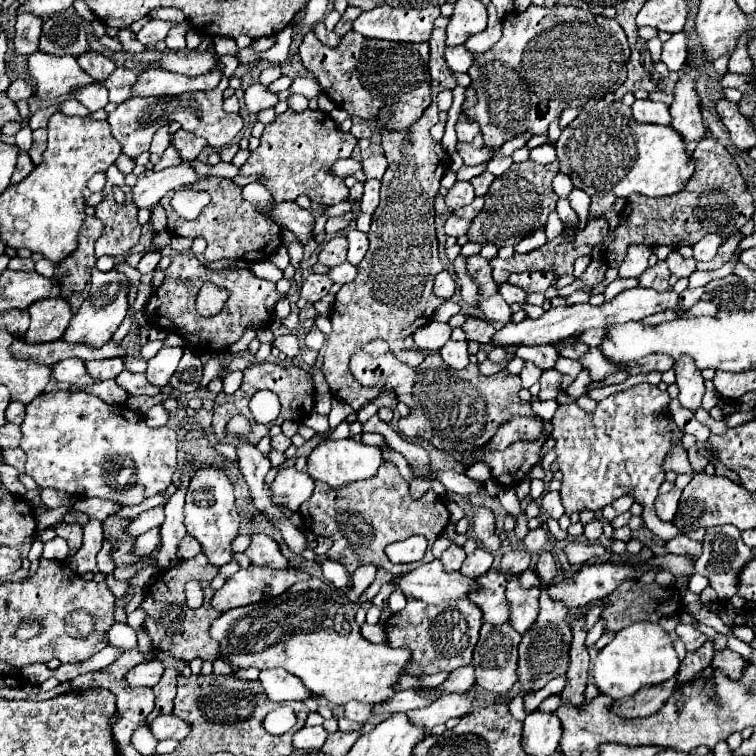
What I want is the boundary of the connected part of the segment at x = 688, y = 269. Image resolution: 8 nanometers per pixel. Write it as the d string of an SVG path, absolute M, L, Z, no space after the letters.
M672 251L672 253L666 257L666 263L668 263L670 273L676 275L678 279L682 279L682 277L690 277L690 273L696 269L696 261L694 261L694 257L684 259L684 257L678 255L676 251Z

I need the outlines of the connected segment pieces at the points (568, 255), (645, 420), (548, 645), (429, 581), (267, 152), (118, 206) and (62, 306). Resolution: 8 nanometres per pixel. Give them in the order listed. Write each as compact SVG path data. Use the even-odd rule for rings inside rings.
M566 229L562 233L570 233L571 237L566 241L562 235L558 235L554 241L542 245L542 249L534 249L534 253L526 255L512 255L510 259L490 259L492 277L496 285L504 283L510 273L522 273L522 271L550 271L557 276L572 275L574 261L584 255L590 255L592 247L581 245L574 247L574 229Z
M640 383L632 389L626 389L622 393L614 393L608 399L600 401L594 413L582 411L578 405L560 405L552 417L552 437L556 441L554 451L556 451L556 463L562 473L562 487L560 487L560 497L562 505L566 509L566 515L572 513L582 513L584 509L588 511L600 511L602 507L610 505L614 499L622 495L632 495L643 507L641 515L644 525L658 535L662 541L670 541L678 535L678 527L674 527L668 521L658 519L654 499L658 495L658 487L664 481L664 471L662 471L662 461L670 451L670 443L674 437L682 437L682 431L674 425L674 419L670 417L666 405L670 397L668 393L662 393L656 385L650 383Z
M540 593L540 615L538 621L532 625L530 633L526 633L522 637L520 643L520 669L518 675L522 677L520 685L522 691L510 701L510 713L516 719L524 719L526 715L522 713L522 697L526 691L538 691L542 689L550 679L560 677L566 673L566 665L568 665L568 649L570 649L570 641L572 641L572 629L566 625L564 617L566 617L568 609L566 605L558 605L556 601L550 601L550 597L546 597L546 593Z
M438 559L422 563L420 567L400 575L398 579L392 579L390 583L406 597L416 597L424 603L434 605L438 605L438 601L464 599L468 591L476 589L474 579L464 577L460 573L446 573Z
M288 109L266 125L260 147L254 149L250 159L240 167L240 175L262 175L258 183L272 193L274 201L294 201L298 195L308 195L316 203L336 205L348 199L348 187L332 173L332 165L340 157L350 157L356 143L358 139L342 131L330 115L312 109L304 113Z
M112 165L110 169L106 169L106 185L104 185L102 193L104 193L104 201L102 201L100 205L96 205L96 217L104 223L104 231L102 231L102 235L96 239L96 255L98 255L98 257L100 257L100 255L124 257L124 255L128 255L128 251L138 243L138 239L140 239L140 229L142 229L142 227L140 227L138 219L136 219L138 209L136 209L134 203L132 203L130 187L124 183L124 173L122 173L116 165ZM114 187L120 187L120 189L124 191L124 195L126 195L126 201L124 201L124 203L116 203L114 193L112 193Z
M48 297L36 301L34 305L30 305L28 313L30 313L30 327L24 335L28 343L58 341L72 319L70 303L62 297Z

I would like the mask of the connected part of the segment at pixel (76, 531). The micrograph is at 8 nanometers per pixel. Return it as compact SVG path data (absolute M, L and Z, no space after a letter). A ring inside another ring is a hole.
M60 523L60 525L56 525L54 531L56 531L62 539L66 539L66 543L68 543L70 549L78 551L78 549L82 547L82 527L80 527L78 523L72 523L72 525Z

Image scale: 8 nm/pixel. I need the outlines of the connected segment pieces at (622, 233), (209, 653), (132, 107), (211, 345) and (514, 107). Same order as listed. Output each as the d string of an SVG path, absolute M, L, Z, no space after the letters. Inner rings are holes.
M706 137L698 143L692 153L694 175L686 187L668 197L644 197L628 195L626 211L620 213L620 225L614 229L614 241L604 251L604 263L612 269L618 269L626 257L630 245L644 243L648 247L656 245L688 245L698 243L706 233L736 233L754 213L752 195L748 193L740 169L734 157L712 137ZM660 241L660 243L652 243Z
M204 553L188 559L188 561L178 561L174 567L158 571L158 575L154 577L154 583L148 587L144 601L138 609L144 609L144 613L148 615L142 623L142 629L150 635L154 647L162 653L170 653L172 657L184 659L184 661L192 661L194 657L200 659L208 659L214 661L218 657L218 643L214 639L210 639L208 635L208 627L210 621L216 619L220 613L210 605L210 581L216 577L218 567L210 565L204 557ZM192 579L200 581L202 591L204 591L204 601L198 609L190 609L186 605L186 583Z
M229 54L220 56L220 61L225 65L222 79L218 87L210 91L194 91L194 93L184 93L178 97L130 97L124 103L120 103L108 115L108 123L112 127L114 139L122 145L122 153L136 159L142 151L150 147L150 141L154 135L154 123L170 123L170 121L178 121L184 131L204 137L210 147L220 149L228 145L244 125L240 115L226 113L222 109L222 93L229 87L229 80L234 76L239 62L235 56Z
M178 253L172 257L172 265L168 267L160 289L150 295L144 307L144 315L148 317L146 321L150 325L158 329L176 331L198 351L222 351L240 339L246 325L254 323L256 327L264 327L272 319L274 305L278 299L282 299L282 295L276 291L276 285L258 279L250 269L228 267L228 269L212 271L202 261L192 257L192 253ZM206 281L212 281L214 285L228 291L228 301L224 303L222 311L212 317L202 317L196 311L196 295Z
M530 5L524 13L512 11L502 19L502 39L490 51L474 53L468 75L472 77L470 87L478 95L478 105L464 111L464 115L480 125L484 143L490 149L524 133L546 135L548 125L558 119L564 109L584 107L588 101L600 101L608 93L614 93L626 81L628 57L630 47L626 35L614 19L562 5Z

